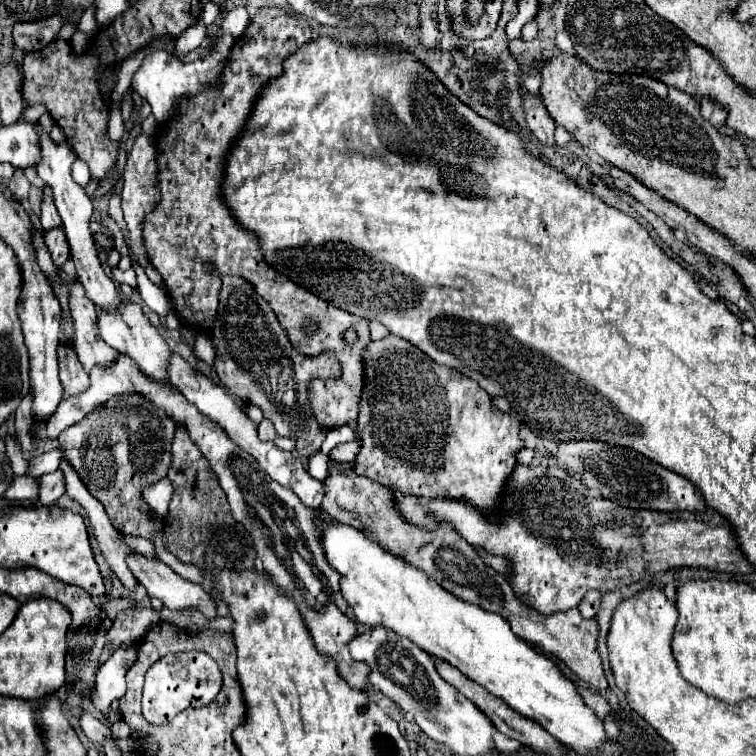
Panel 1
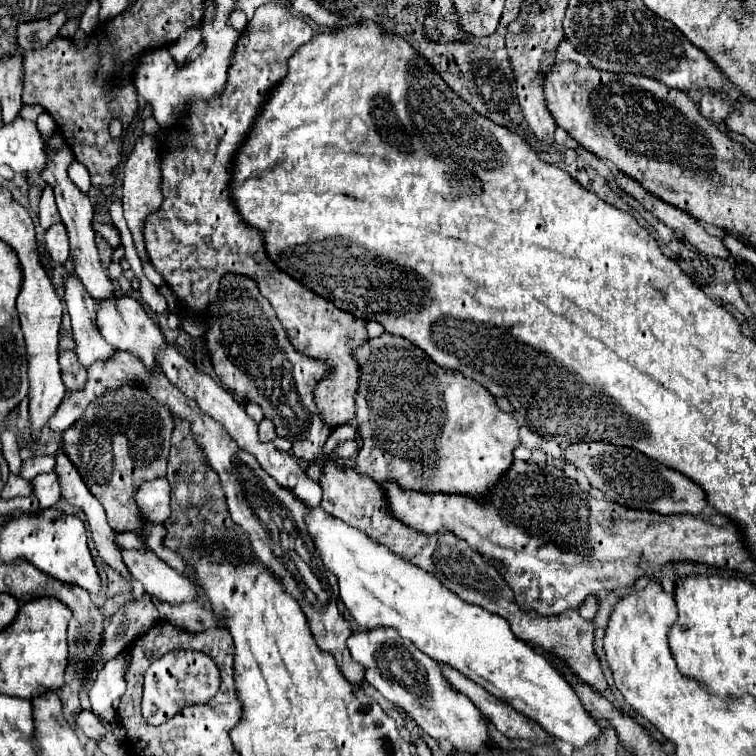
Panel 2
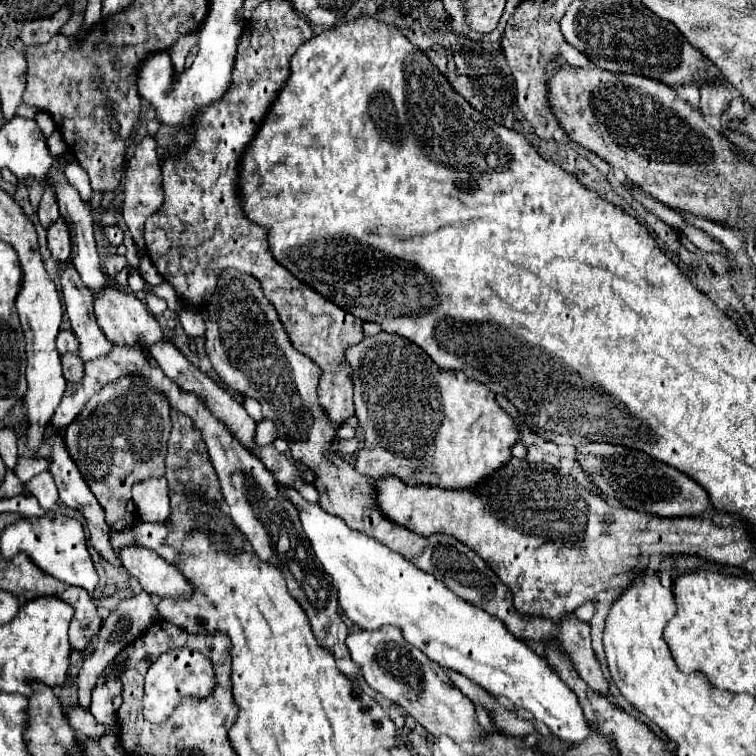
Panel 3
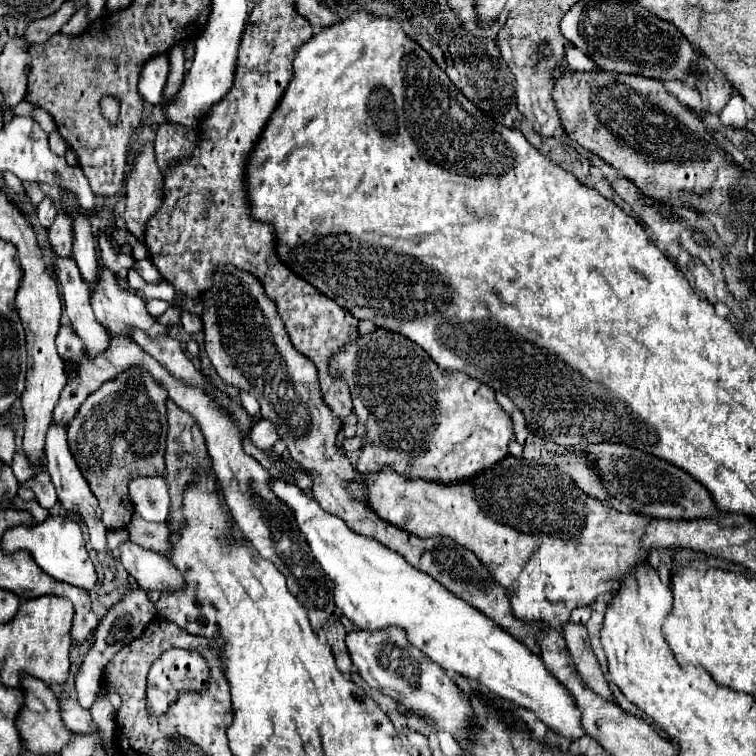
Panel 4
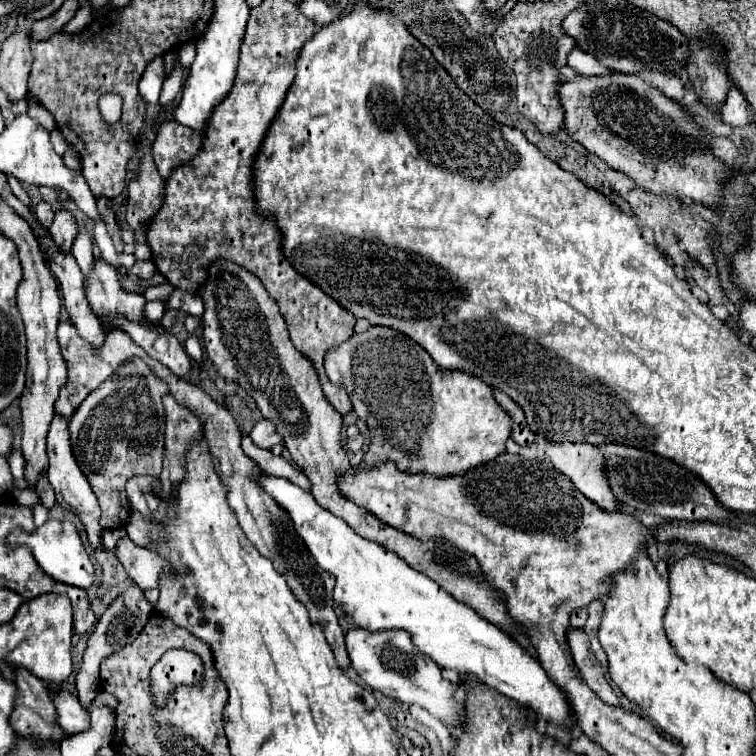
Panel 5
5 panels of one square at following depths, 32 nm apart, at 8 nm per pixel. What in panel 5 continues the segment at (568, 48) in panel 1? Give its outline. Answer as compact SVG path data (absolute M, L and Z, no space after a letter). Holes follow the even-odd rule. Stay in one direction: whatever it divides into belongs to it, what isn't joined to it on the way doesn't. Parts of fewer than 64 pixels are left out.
M574 48L568 55L567 65L578 74L585 76L600 76L611 72L610 69L602 66L594 56L577 48Z

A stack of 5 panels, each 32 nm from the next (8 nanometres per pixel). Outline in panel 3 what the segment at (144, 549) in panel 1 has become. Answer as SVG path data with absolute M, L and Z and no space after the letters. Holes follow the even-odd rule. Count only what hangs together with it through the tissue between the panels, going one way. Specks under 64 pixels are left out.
M129 528L121 530L120 532L111 530L110 543L112 544L114 550L116 550L116 553L119 553L122 547L136 545L133 534L131 533L132 531Z

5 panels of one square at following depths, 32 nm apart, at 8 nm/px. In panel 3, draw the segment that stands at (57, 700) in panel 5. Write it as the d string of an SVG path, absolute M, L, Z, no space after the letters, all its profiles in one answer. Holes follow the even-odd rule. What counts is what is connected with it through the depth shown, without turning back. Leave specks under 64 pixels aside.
M74 708L68 712L68 724L74 730L84 732L88 738L102 738L104 736L104 726L96 722L96 718L82 708Z

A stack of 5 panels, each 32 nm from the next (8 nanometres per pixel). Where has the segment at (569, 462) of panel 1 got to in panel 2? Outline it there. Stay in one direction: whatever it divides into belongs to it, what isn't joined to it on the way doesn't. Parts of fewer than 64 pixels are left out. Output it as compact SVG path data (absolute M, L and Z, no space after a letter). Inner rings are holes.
M576 442L564 448L562 460L582 470L592 488L598 488L606 500L634 510L652 510L660 514L702 514L706 498L700 486L684 474L670 470L638 450L606 442Z

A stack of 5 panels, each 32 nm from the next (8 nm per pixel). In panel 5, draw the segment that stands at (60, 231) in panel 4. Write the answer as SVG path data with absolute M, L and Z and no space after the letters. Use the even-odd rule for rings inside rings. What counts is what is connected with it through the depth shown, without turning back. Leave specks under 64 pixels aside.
M58 210L48 232L52 236L52 242L60 248L60 252L70 252L72 242L74 242L76 232L78 232L76 218L68 210Z

